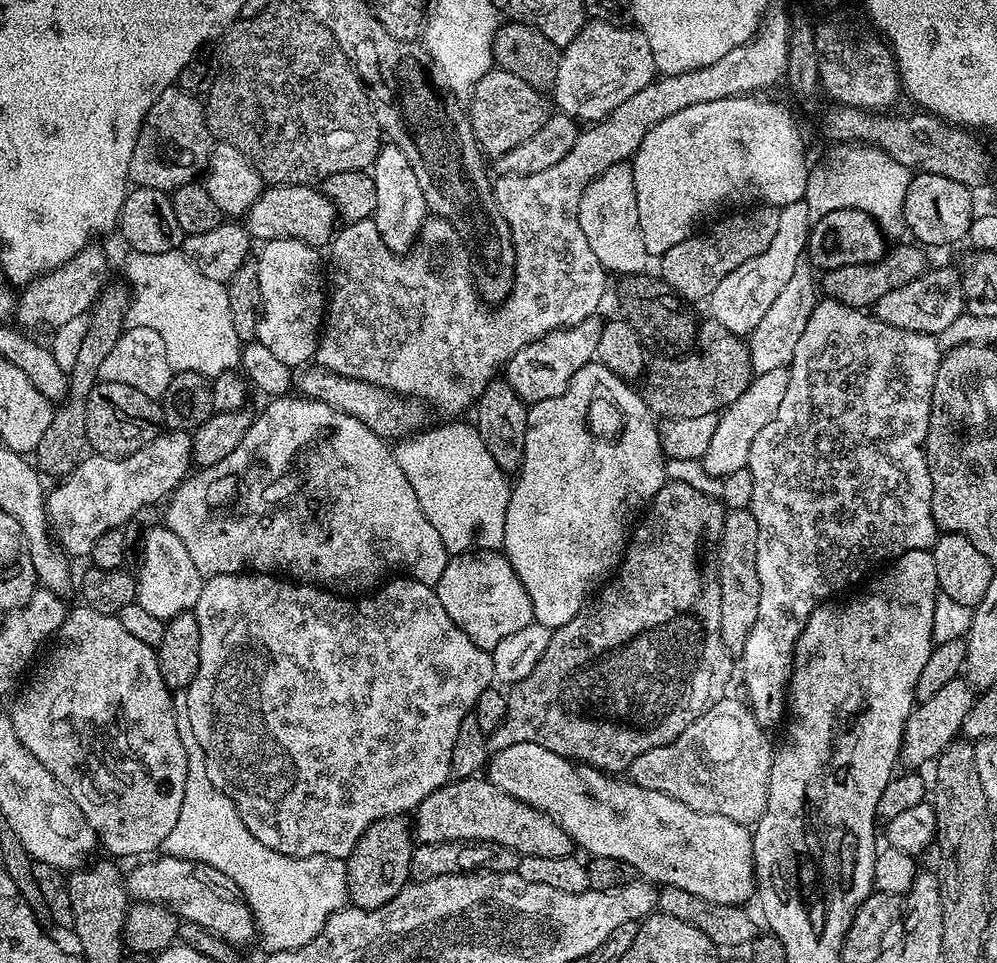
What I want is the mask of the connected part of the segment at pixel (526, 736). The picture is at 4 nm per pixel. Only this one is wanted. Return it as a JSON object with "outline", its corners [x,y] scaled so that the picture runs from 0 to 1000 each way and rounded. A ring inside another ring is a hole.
{"outline":[[[671,497],[660,509],[660,513],[650,524],[648,531],[641,537],[636,551],[633,553],[630,567],[626,571],[626,580],[616,597],[587,626],[568,650],[557,653],[552,663],[552,671],[548,671],[548,679],[540,683],[540,692],[524,704],[524,708],[513,711],[508,722],[507,746],[491,762],[491,773],[494,778],[516,775],[520,771],[540,771],[540,775],[548,775],[556,783],[566,785],[569,789],[581,791],[594,800],[601,800],[607,804],[622,804],[631,798],[640,787],[640,783],[648,783],[648,779],[656,779],[660,775],[668,775],[692,754],[716,729],[725,727],[731,718],[730,709],[734,706],[736,698],[735,680],[727,672],[722,663],[722,653],[706,641],[702,631],[694,631],[702,623],[702,564],[706,561],[706,551],[710,543],[721,545],[724,540],[724,528],[717,518],[714,519],[706,511],[701,511],[694,503],[685,503],[682,498]]]}

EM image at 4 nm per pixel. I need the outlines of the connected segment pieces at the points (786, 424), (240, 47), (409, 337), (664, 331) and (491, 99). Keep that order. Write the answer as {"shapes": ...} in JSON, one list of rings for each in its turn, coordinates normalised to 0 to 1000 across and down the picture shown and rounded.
{"shapes":[[[[823,310],[817,322],[812,326],[812,334],[808,334],[808,343],[804,343],[804,351],[800,351],[800,359],[796,359],[796,372],[790,379],[790,400],[788,410],[780,422],[780,430],[764,442],[760,455],[752,462],[750,487],[752,496],[756,496],[756,515],[753,531],[756,542],[760,544],[760,563],[758,564],[758,591],[762,605],[760,621],[760,642],[756,642],[756,650],[752,650],[748,667],[740,679],[740,694],[746,697],[746,714],[750,718],[748,730],[754,736],[756,746],[763,756],[774,758],[778,752],[778,738],[784,735],[784,720],[794,687],[794,676],[798,674],[798,664],[802,660],[806,648],[812,642],[819,627],[854,612],[878,586],[886,587],[900,577],[913,571],[933,571],[939,566],[941,549],[935,533],[935,502],[931,487],[931,472],[927,470],[929,451],[933,442],[933,422],[937,409],[937,393],[941,388],[941,380],[945,362],[940,350],[921,347],[913,343],[901,343],[901,339],[893,339],[880,331],[879,328],[862,320],[854,320],[840,312]]],[[[291,2],[285,4],[270,3],[267,10],[263,10],[254,17],[246,17],[238,20],[219,43],[221,49],[221,62],[216,63],[217,80],[211,89],[207,103],[204,105],[205,120],[209,124],[209,135],[218,146],[229,148],[241,156],[253,174],[262,183],[264,190],[269,193],[303,191],[320,192],[331,181],[343,181],[344,179],[364,179],[372,175],[378,158],[383,153],[383,138],[376,118],[373,117],[373,108],[369,105],[369,97],[357,74],[353,72],[353,65],[347,60],[347,56],[339,48],[335,35],[327,31],[314,17],[306,12],[300,12]]],[[[771,16],[763,24],[762,28],[758,31],[758,36],[754,40],[749,42],[744,48],[732,52],[732,56],[724,56],[724,60],[720,60],[720,64],[716,64],[707,71],[697,71],[692,75],[685,75],[684,77],[676,77],[675,79],[663,78],[661,81],[655,83],[654,86],[648,88],[644,93],[640,93],[640,98],[636,98],[636,102],[628,102],[628,106],[624,106],[624,110],[616,113],[606,125],[591,128],[581,138],[579,146],[576,147],[576,152],[572,153],[572,158],[550,177],[541,178],[538,181],[528,181],[527,183],[504,183],[496,188],[495,198],[497,201],[497,212],[502,216],[504,226],[508,226],[508,231],[512,237],[512,243],[514,244],[514,258],[518,261],[518,288],[514,294],[512,305],[507,309],[504,319],[497,318],[492,320],[481,310],[481,306],[477,303],[477,298],[473,296],[470,275],[467,273],[466,267],[465,270],[461,267],[462,259],[459,256],[459,246],[455,235],[451,235],[451,231],[440,226],[426,227],[425,232],[421,235],[421,244],[418,245],[412,258],[404,264],[392,262],[386,255],[377,238],[376,227],[360,228],[354,233],[346,232],[344,234],[345,238],[342,239],[341,237],[334,244],[331,256],[327,262],[328,273],[329,270],[333,273],[333,295],[331,291],[331,302],[327,307],[327,327],[325,329],[321,351],[317,358],[316,377],[320,381],[326,382],[327,385],[333,386],[335,389],[362,395],[367,399],[377,399],[378,402],[385,403],[386,406],[396,408],[398,411],[404,413],[416,413],[421,417],[430,415],[439,427],[446,428],[449,431],[446,433],[457,434],[460,433],[457,431],[464,424],[472,425],[474,423],[477,412],[485,408],[485,404],[489,402],[491,396],[494,394],[493,388],[496,386],[497,381],[501,378],[502,381],[509,379],[512,371],[520,368],[520,363],[524,363],[532,355],[536,355],[556,343],[571,341],[580,334],[597,329],[599,327],[598,319],[606,312],[606,287],[608,288],[608,280],[604,276],[604,272],[600,272],[599,266],[596,265],[596,260],[592,260],[592,251],[588,251],[588,243],[584,243],[584,235],[580,231],[580,214],[582,213],[582,207],[588,197],[588,193],[597,183],[607,179],[612,171],[625,170],[633,167],[634,163],[638,161],[644,143],[648,141],[653,133],[660,131],[660,127],[664,127],[664,123],[672,123],[672,118],[680,118],[680,114],[688,114],[688,110],[696,110],[700,106],[716,106],[720,102],[762,98],[765,97],[762,96],[765,91],[774,91],[781,83],[783,86],[787,82],[790,74],[790,27],[792,21],[789,16],[773,17]]],[[[626,285],[621,288],[622,296],[618,299],[618,312],[622,315],[621,327],[640,347],[643,357],[655,367],[668,370],[684,370],[693,366],[698,355],[700,332],[697,332],[680,310],[677,303],[661,289],[642,291],[641,286]]],[[[494,73],[486,77],[474,89],[471,103],[473,109],[468,109],[467,119],[473,129],[473,142],[481,152],[486,163],[494,164],[508,160],[516,152],[523,151],[528,143],[533,143],[544,129],[550,125],[552,113],[547,97],[536,93],[536,89],[528,89],[524,81],[511,75]]]]}

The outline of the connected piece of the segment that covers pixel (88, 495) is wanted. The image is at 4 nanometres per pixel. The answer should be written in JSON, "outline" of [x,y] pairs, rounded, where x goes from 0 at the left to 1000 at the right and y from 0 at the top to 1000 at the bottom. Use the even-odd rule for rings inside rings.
{"outline":[[[176,447],[161,448],[150,460],[142,463],[142,467],[134,467],[134,471],[129,474],[85,472],[70,493],[63,495],[62,501],[57,502],[60,504],[53,511],[51,508],[46,515],[48,542],[59,568],[63,569],[69,578],[87,578],[94,563],[102,559],[106,550],[123,549],[136,530],[151,523],[159,524],[165,517],[172,516],[182,498],[190,493],[193,485],[193,454],[188,449]]]}

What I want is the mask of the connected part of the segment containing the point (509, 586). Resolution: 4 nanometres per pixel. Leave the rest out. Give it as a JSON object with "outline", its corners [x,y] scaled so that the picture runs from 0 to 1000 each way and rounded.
{"outline":[[[470,571],[454,576],[435,610],[439,625],[443,625],[443,633],[451,638],[467,663],[471,663],[471,667],[480,673],[497,673],[504,663],[536,646],[528,609],[524,609],[520,596],[516,596],[516,588],[512,588],[505,572]]]}

